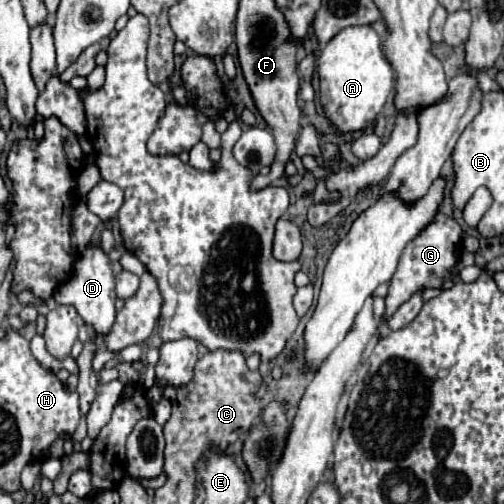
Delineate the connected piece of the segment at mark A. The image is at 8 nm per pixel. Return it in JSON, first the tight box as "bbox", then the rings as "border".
{"bbox":[319,25,395,131],"border":[[[353,25],[341,29],[319,55],[319,95],[323,101],[325,115],[341,129],[355,131],[375,119],[391,91],[395,89],[395,71],[385,57],[383,37],[373,25]]]}

